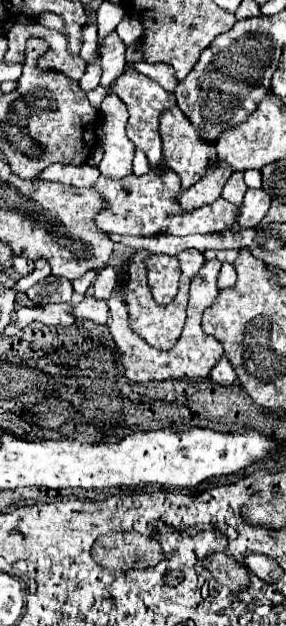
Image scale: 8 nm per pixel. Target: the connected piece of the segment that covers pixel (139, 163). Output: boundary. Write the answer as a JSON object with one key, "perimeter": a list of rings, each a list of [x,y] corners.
{"perimeter":[[[135,149],[135,157],[133,157],[133,173],[135,175],[143,175],[143,173],[149,172],[149,161],[145,157],[143,151]]]}

